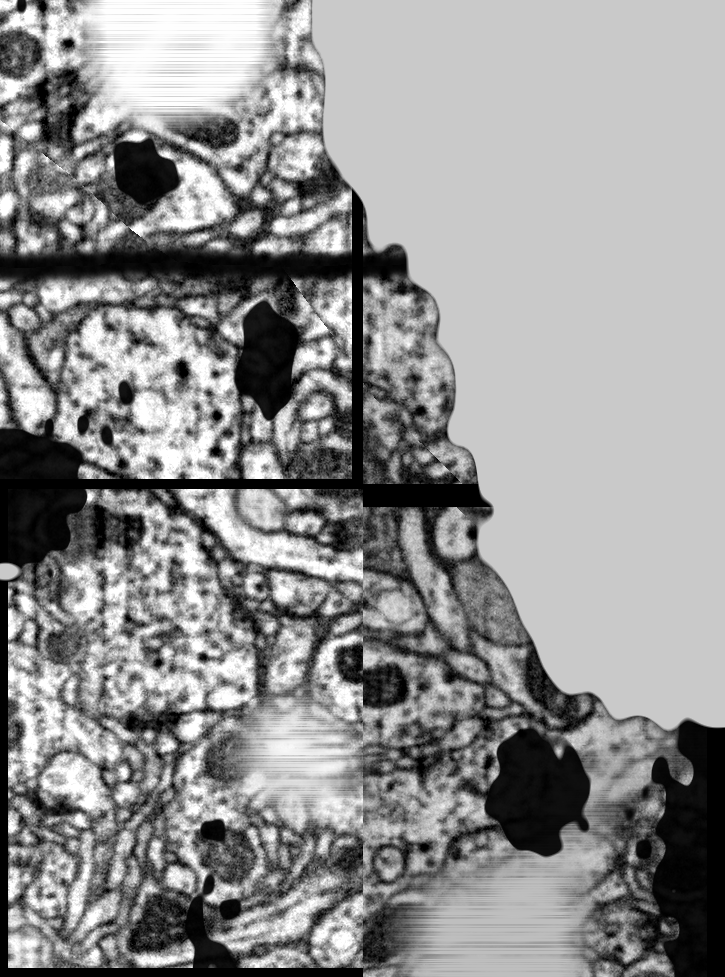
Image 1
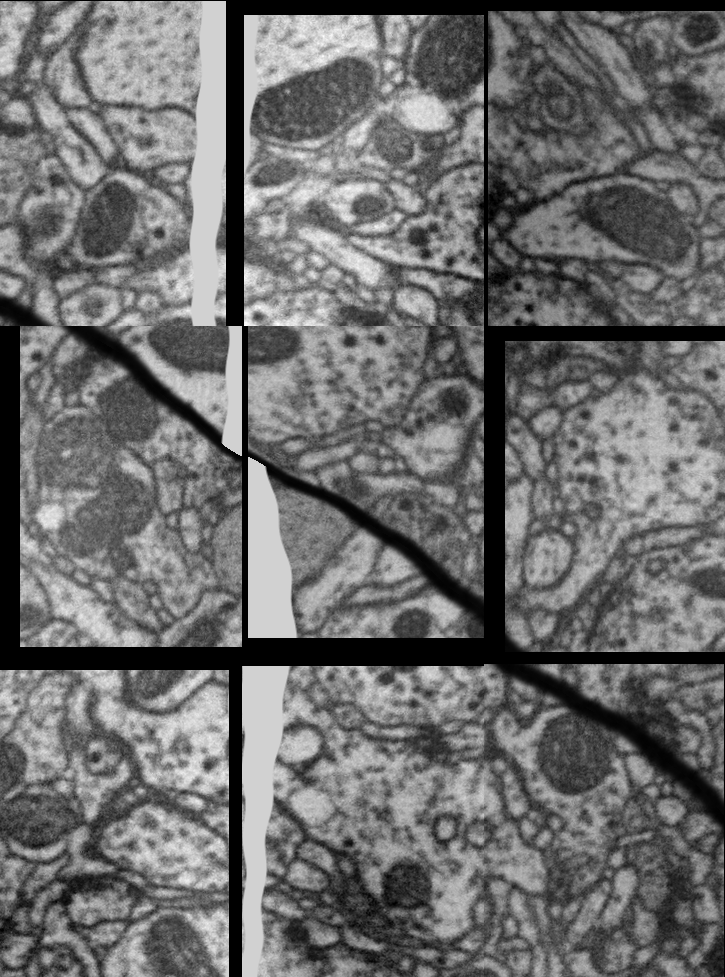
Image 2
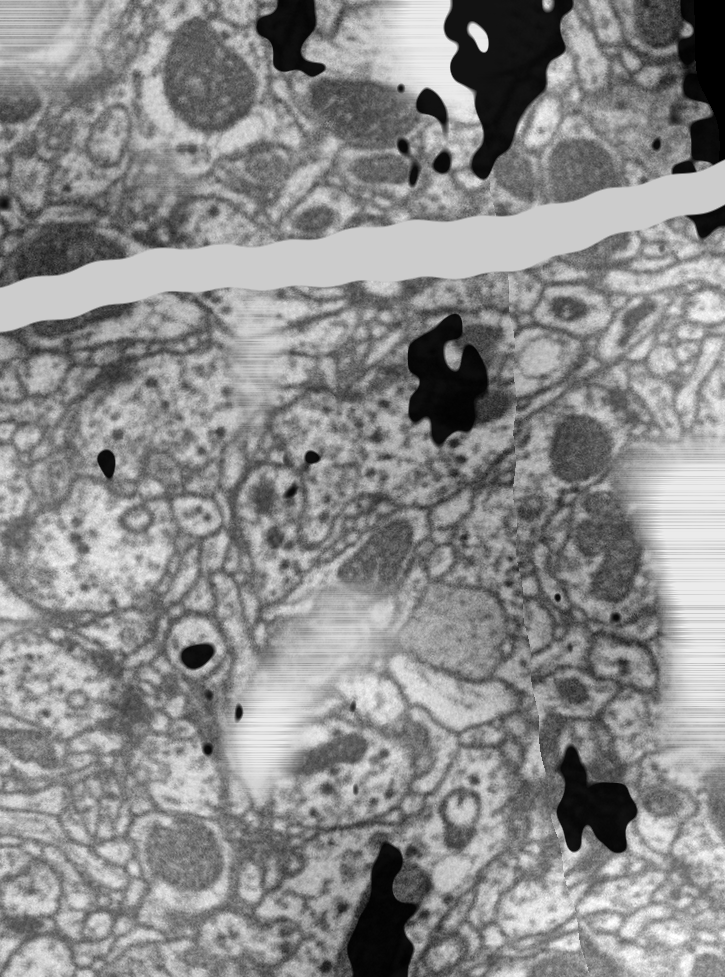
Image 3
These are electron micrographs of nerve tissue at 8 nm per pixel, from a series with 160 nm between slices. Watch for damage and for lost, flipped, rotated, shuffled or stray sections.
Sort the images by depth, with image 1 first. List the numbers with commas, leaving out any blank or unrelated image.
1, 2, 3

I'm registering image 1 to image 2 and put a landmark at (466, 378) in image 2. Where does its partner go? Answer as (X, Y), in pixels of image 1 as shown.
(332, 371)

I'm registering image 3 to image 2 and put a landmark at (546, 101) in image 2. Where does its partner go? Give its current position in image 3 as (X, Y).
(117, 132)

